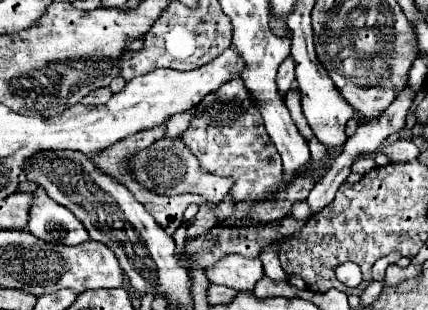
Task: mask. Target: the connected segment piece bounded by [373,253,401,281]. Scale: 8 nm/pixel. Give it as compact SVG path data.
M392 253L387 255L387 257L383 257L383 259L379 259L375 265L373 265L373 279L375 281L383 281L383 277L385 277L385 269L401 258L399 253Z

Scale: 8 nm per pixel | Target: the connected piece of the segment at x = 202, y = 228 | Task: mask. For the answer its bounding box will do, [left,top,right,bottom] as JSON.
[187,205,217,237]

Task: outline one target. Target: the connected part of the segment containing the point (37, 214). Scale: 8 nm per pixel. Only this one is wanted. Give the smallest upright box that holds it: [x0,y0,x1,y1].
[27,187,91,247]

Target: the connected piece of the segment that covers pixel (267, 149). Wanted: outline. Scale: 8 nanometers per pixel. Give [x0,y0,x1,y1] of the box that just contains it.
[179,77,283,203]

